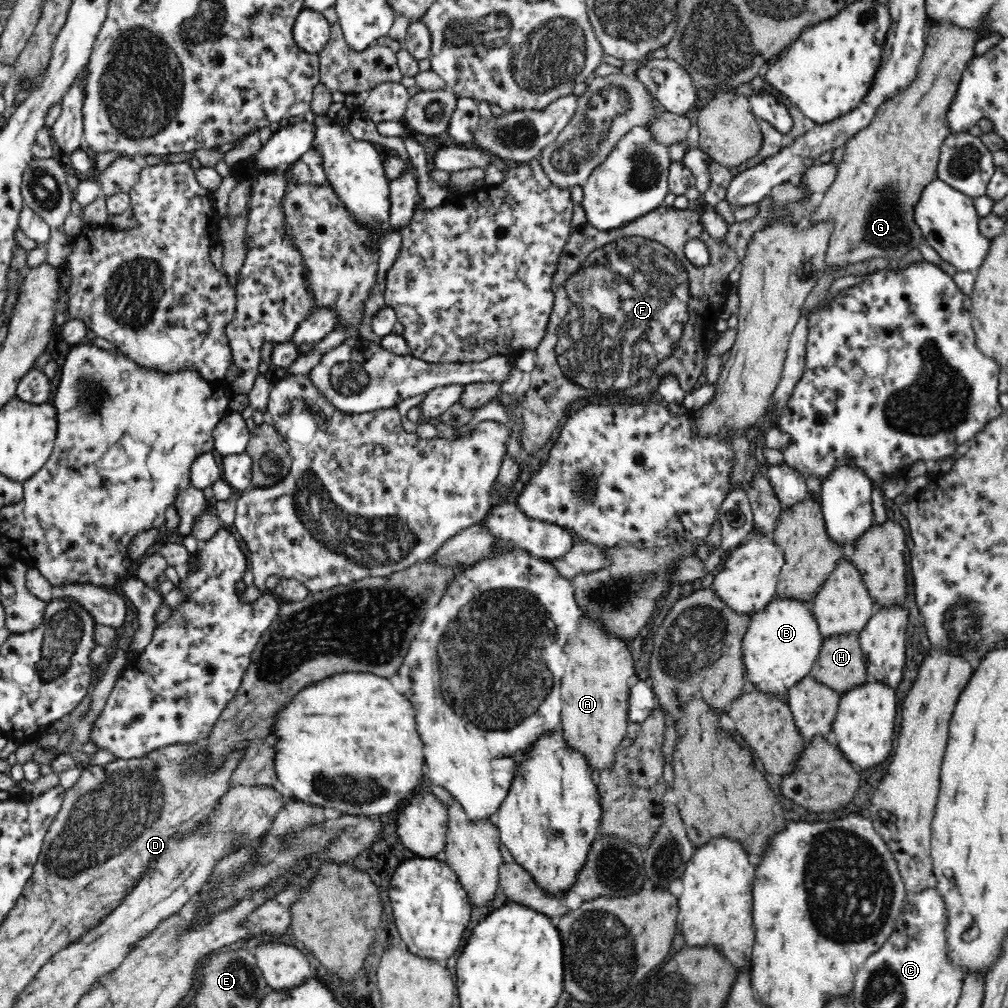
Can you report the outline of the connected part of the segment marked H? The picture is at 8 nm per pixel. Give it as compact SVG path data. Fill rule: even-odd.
M847 632L823 637L809 674L839 694L862 684L870 676L867 674L859 633Z

